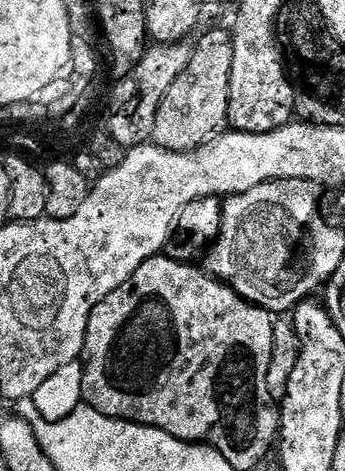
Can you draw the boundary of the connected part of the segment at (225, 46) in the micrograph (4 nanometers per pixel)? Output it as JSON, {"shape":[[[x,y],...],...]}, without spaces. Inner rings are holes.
{"shape":[[[229,30],[210,31],[193,50],[190,64],[176,79],[156,113],[152,136],[165,151],[193,153],[226,134],[230,122],[230,78],[234,41]]]}

